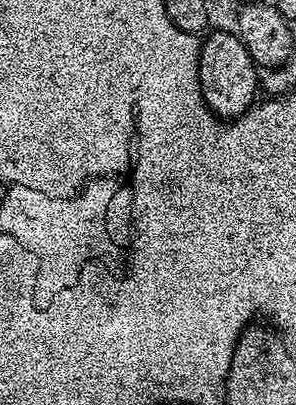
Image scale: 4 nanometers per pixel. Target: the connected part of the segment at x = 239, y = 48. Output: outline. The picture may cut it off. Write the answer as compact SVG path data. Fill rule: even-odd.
M235 30L214 31L205 34L200 44L198 77L202 97L209 109L221 119L231 121L239 115L245 115L249 107L257 102L258 68Z

